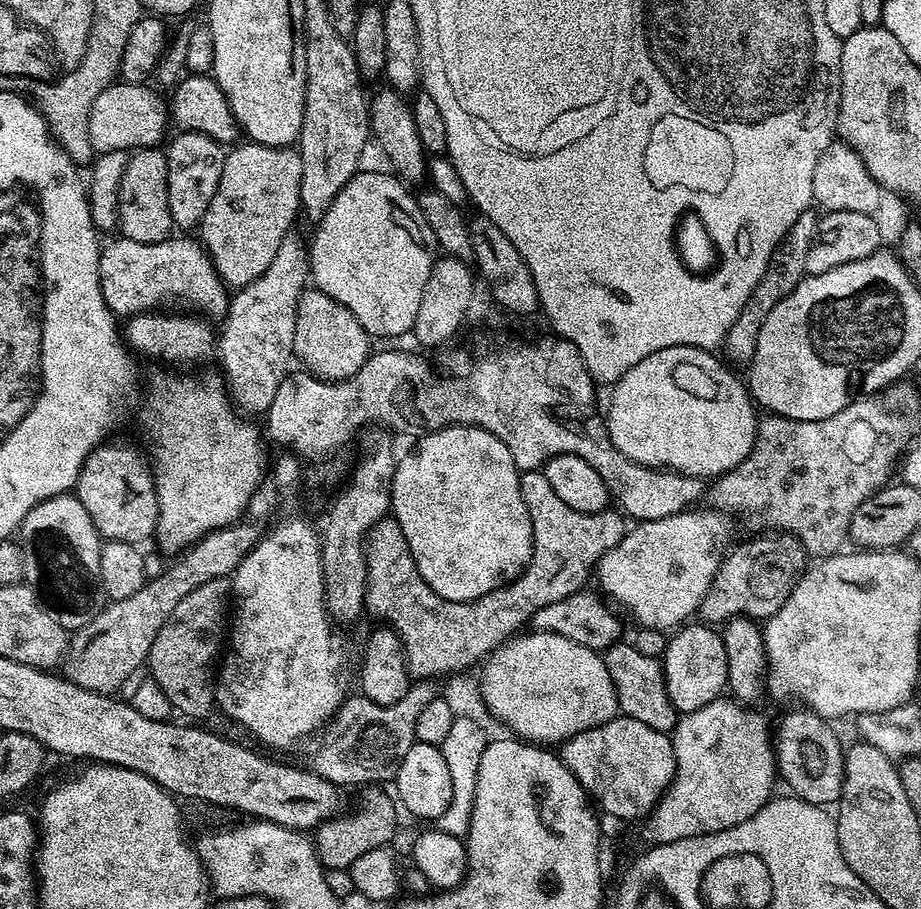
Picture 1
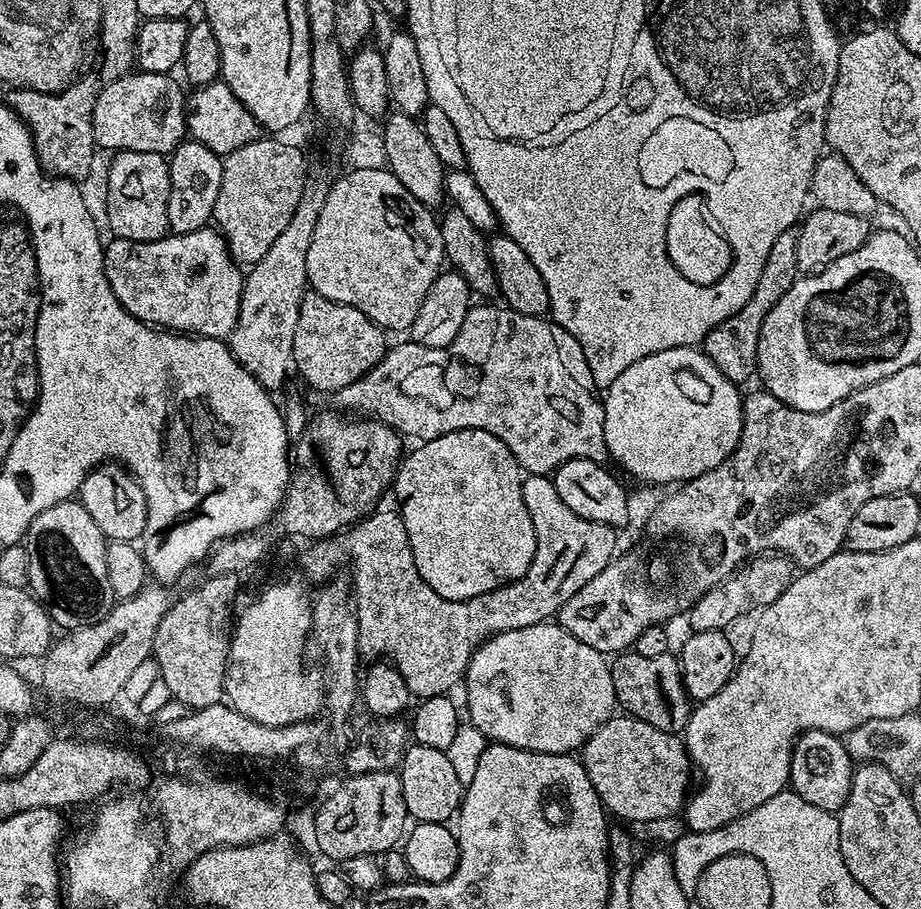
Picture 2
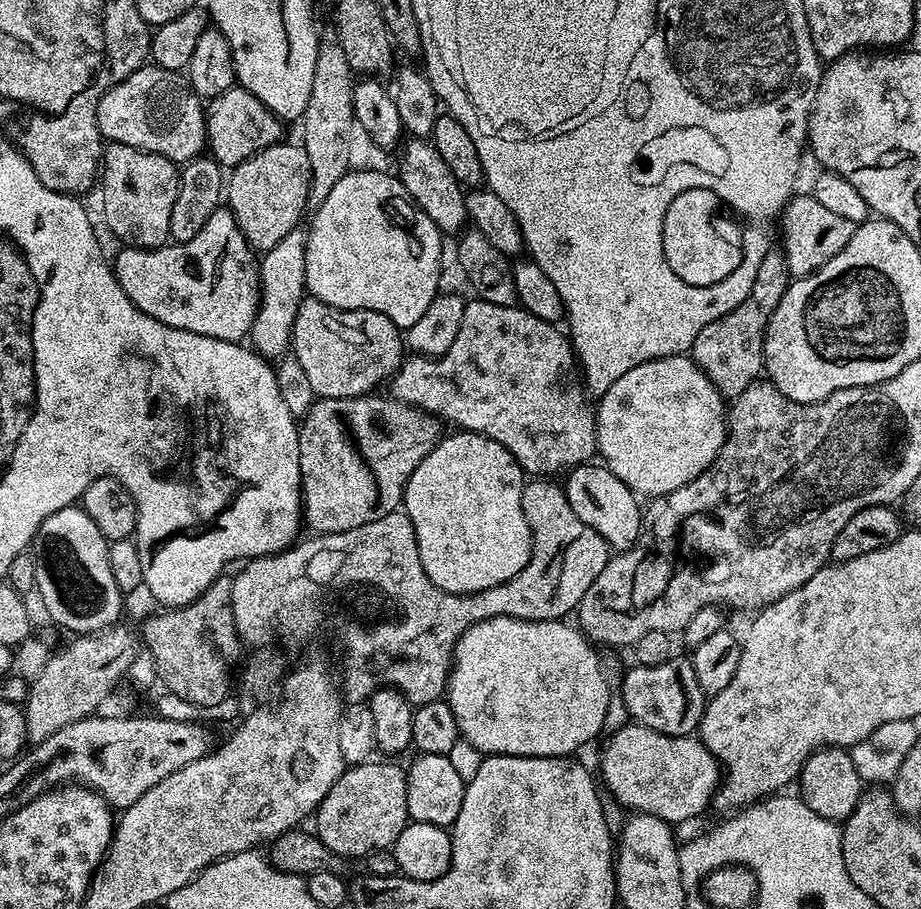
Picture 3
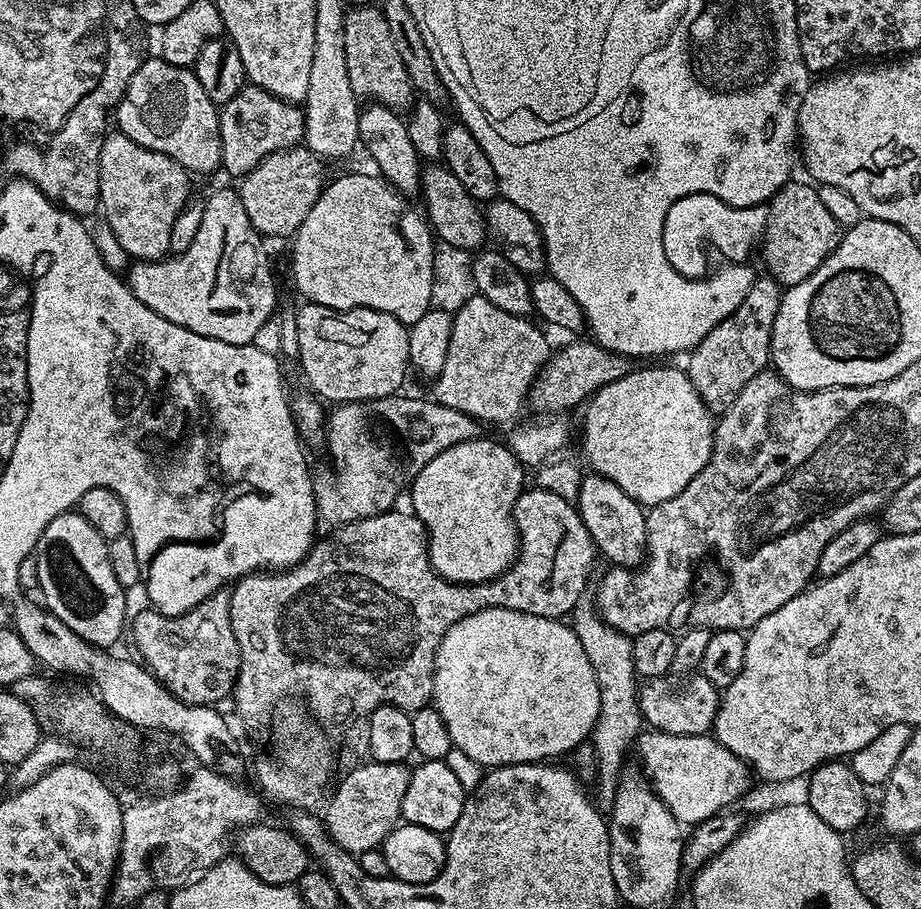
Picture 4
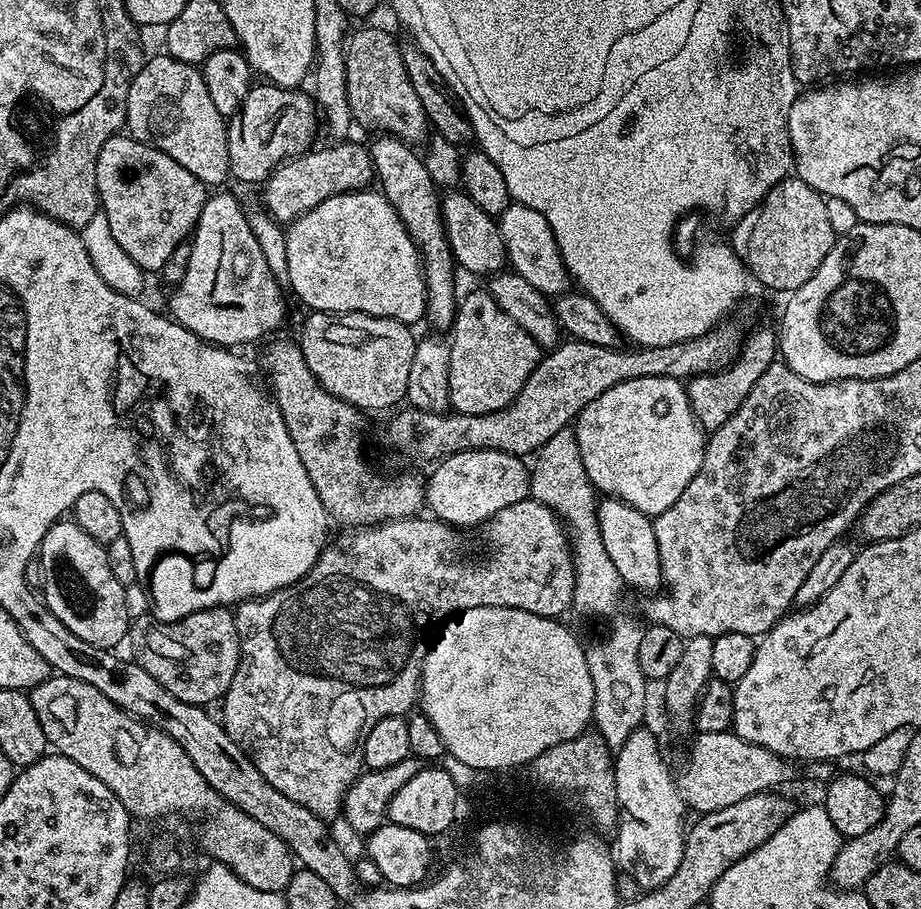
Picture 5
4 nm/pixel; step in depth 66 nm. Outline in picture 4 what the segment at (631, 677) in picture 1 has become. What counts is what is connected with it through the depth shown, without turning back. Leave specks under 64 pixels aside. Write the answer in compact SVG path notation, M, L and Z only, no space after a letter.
M688 674L685 680L670 679L672 678L648 678L639 685L640 713L643 719L658 732L679 736L711 733L718 714L721 689L715 688L703 674Z

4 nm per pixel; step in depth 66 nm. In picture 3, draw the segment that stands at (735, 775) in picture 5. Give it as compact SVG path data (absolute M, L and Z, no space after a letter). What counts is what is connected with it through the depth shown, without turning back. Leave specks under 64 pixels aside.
M627 722L608 737L604 753L600 756L599 779L602 784L604 779L603 787L617 799L623 809L633 813L645 812L662 818L667 824L679 826L702 815L708 804L710 808L716 789L722 783L722 765L695 735L667 736L658 730L650 730L644 724Z

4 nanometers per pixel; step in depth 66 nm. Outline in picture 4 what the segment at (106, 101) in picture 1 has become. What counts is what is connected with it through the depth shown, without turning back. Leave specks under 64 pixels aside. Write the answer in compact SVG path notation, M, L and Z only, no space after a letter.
M159 58L145 59L114 109L114 124L126 138L138 142L138 146L174 158L189 173L212 172L221 167L218 106L206 98L206 90L202 90L202 82L198 82L192 68L170 66L170 62Z

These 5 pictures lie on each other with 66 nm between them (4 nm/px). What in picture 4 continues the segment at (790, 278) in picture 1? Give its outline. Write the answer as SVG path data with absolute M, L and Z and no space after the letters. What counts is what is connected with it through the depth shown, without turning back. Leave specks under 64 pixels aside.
M757 275L750 286L750 294L742 298L742 306L730 314L730 318L722 318L698 346L687 353L686 371L694 390L702 398L702 402L713 414L723 414L725 410L742 394L746 382L759 372L769 367L772 359L772 327L774 318L780 313L780 297L782 286L773 276Z

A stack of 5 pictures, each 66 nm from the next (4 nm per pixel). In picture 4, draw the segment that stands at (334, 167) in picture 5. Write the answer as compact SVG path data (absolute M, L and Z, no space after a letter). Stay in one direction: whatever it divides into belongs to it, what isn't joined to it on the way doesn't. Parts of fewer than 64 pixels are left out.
M297 146L281 152L271 152L254 170L242 177L238 184L240 201L246 208L246 218L259 232L261 237L288 236L291 237L302 226L304 216L310 214L314 202L318 202L320 193L326 187L324 180L325 165L319 156L308 147Z

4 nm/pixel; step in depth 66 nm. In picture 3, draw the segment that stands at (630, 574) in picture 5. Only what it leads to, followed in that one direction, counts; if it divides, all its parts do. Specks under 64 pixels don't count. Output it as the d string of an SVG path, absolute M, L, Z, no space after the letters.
M600 462L577 464L565 476L568 477L562 480L562 487L566 498L570 502L570 510L574 510L574 514L578 514L578 518L582 518L582 522L586 522L586 526L598 530L598 534L602 534L602 538L608 543L609 549L627 550L639 540L642 504L636 493L629 490L626 482L622 482L622 478L618 478Z

